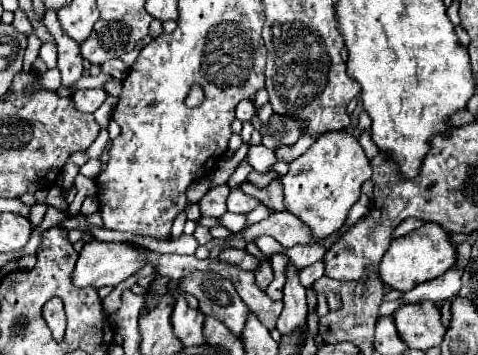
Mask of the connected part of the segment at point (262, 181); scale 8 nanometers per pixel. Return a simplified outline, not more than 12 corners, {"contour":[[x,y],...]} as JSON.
{"contour":[[253,170],[247,177],[248,182],[260,188],[275,179],[271,171],[260,174]]}

